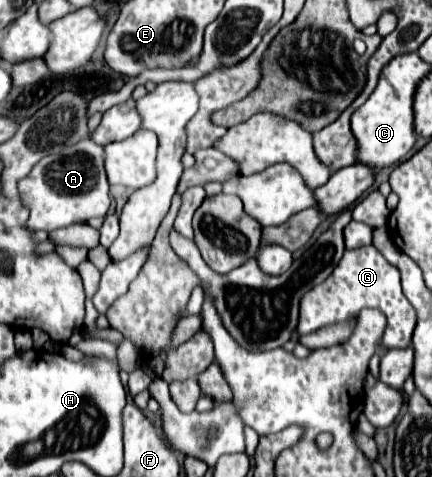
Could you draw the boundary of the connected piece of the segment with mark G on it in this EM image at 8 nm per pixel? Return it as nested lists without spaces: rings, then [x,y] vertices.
[[[374,245],[354,249],[354,251],[346,249],[340,265],[332,271],[332,275],[302,297],[298,335],[308,335],[336,323],[358,321],[362,309],[378,309],[388,319],[388,325],[378,345],[380,351],[388,351],[394,347],[400,349],[410,347],[410,339],[416,326],[416,311],[402,293],[398,269],[390,265]]]

